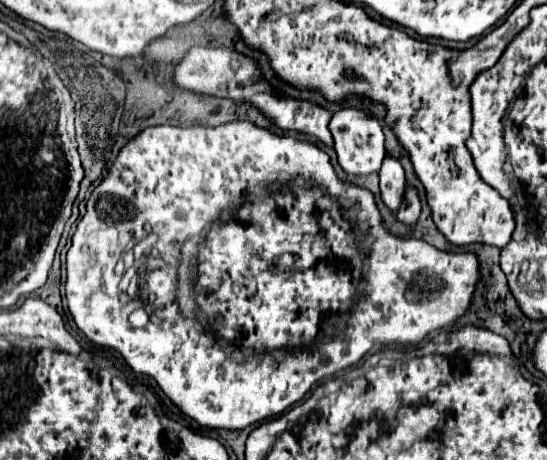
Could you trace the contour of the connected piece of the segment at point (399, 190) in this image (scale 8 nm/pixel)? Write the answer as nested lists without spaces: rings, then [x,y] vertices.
[[[387,154],[379,170],[379,176],[381,176],[381,198],[389,210],[397,212],[405,190],[405,170],[393,156]]]

